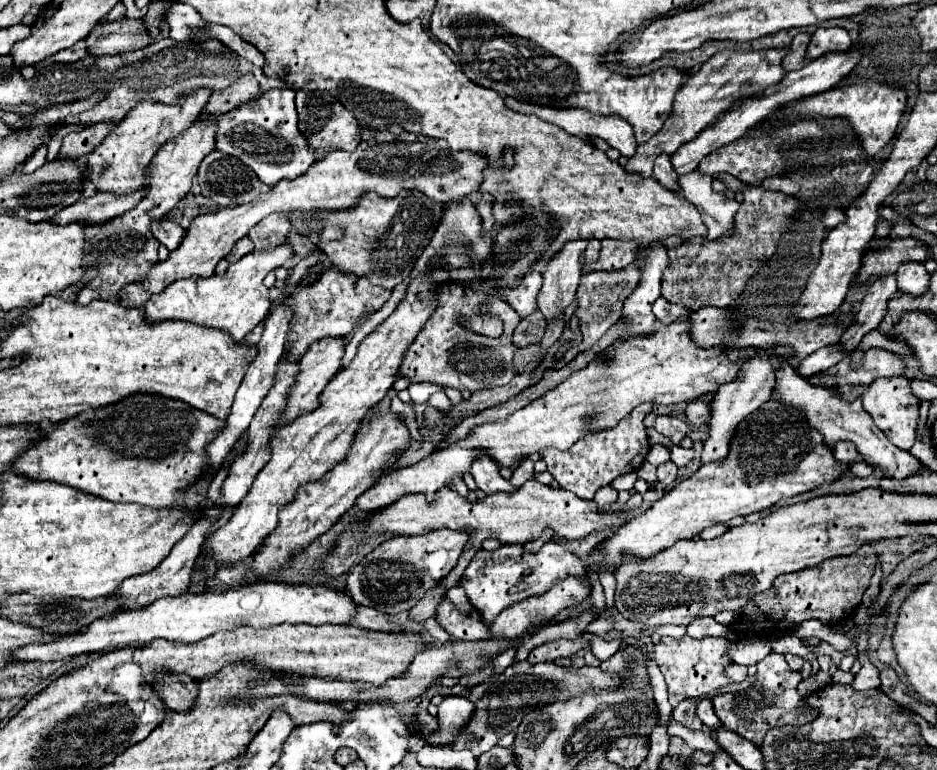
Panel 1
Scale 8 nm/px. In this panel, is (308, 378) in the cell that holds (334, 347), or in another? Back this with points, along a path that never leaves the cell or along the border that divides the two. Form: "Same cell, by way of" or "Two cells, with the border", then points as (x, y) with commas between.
Same cell, by way of (318, 370)

